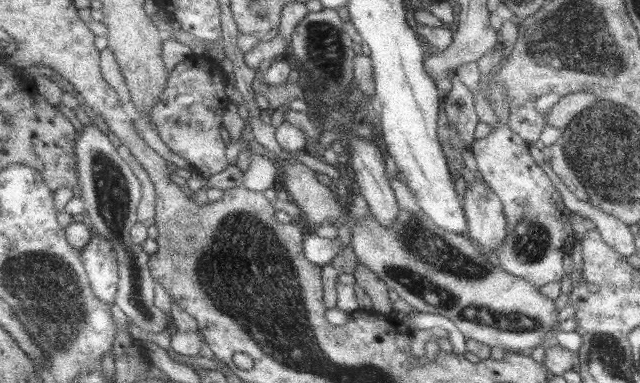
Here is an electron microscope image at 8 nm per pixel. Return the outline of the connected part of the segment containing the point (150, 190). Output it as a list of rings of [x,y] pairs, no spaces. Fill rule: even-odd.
[[[118,142],[118,151],[122,157],[133,167],[135,174],[142,182],[142,190],[144,197],[142,197],[141,204],[139,205],[139,221],[146,225],[154,225],[156,223],[157,211],[157,188],[152,180],[150,180],[149,173],[144,169],[144,166],[131,154],[131,151]]]

